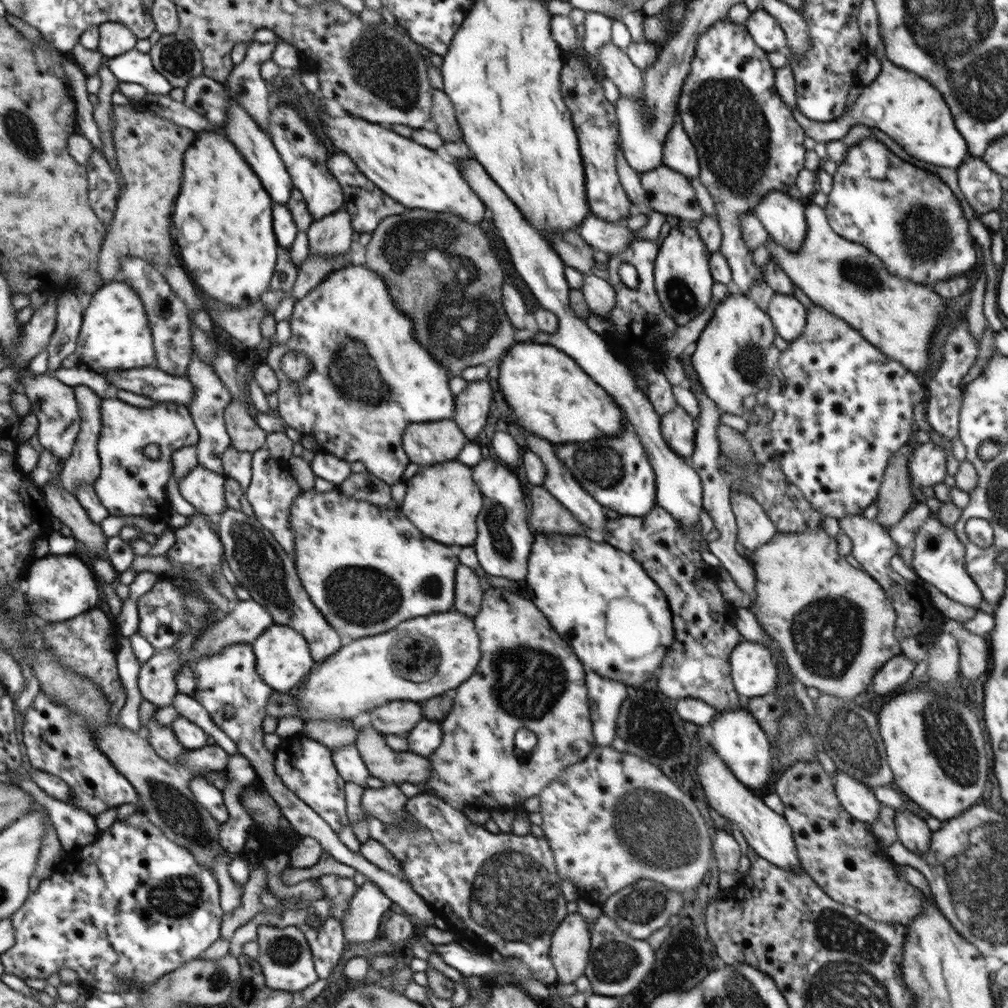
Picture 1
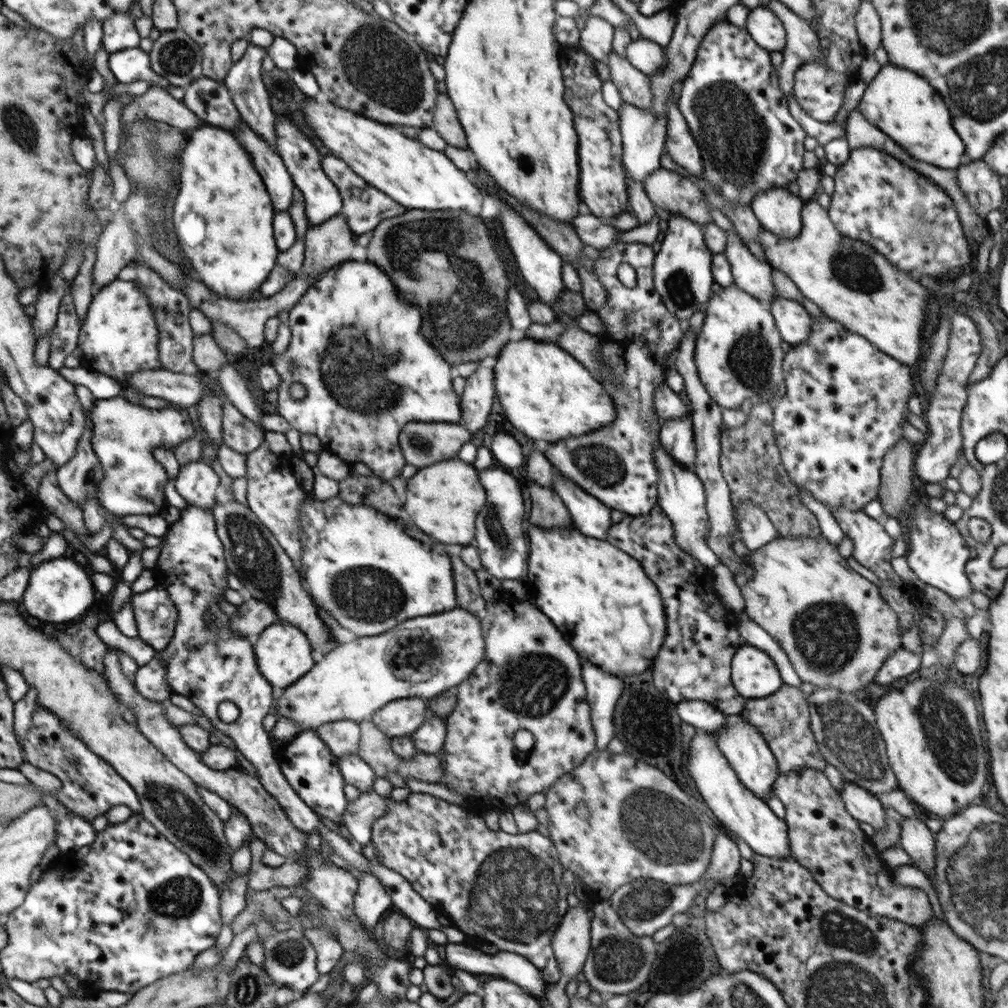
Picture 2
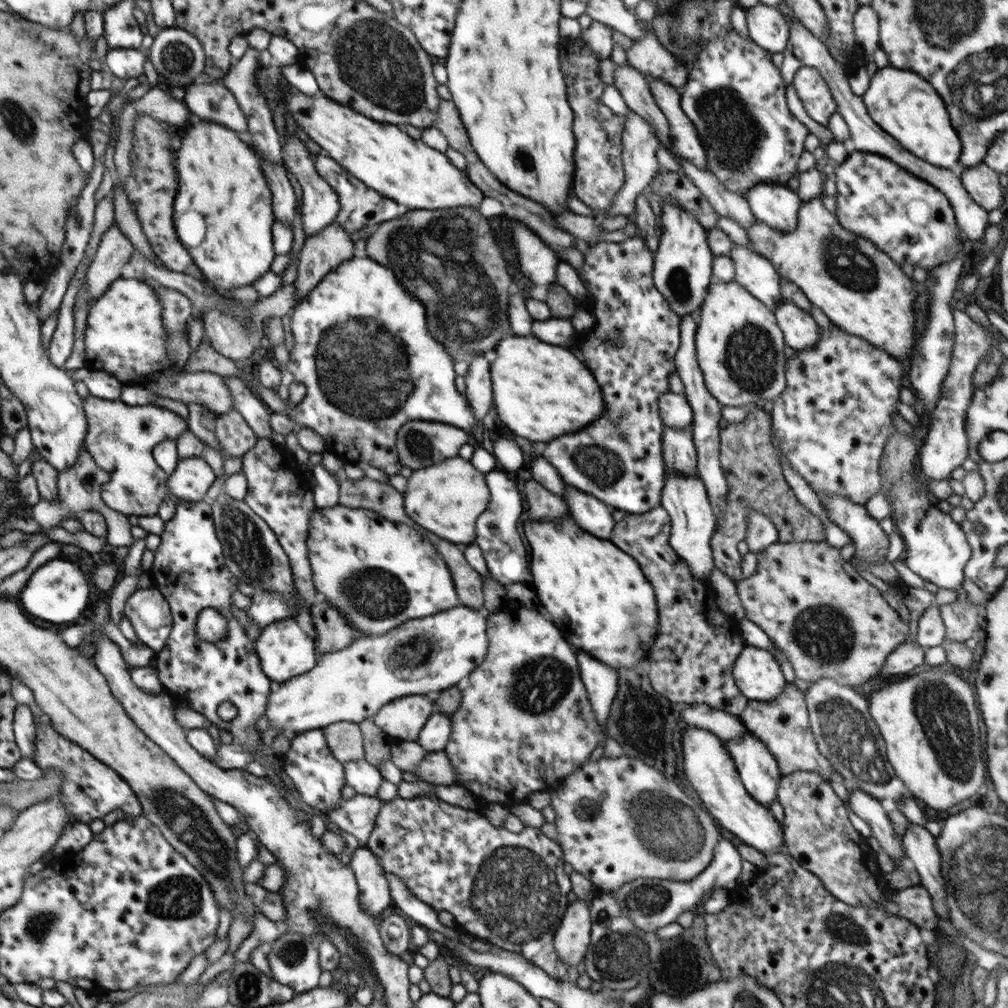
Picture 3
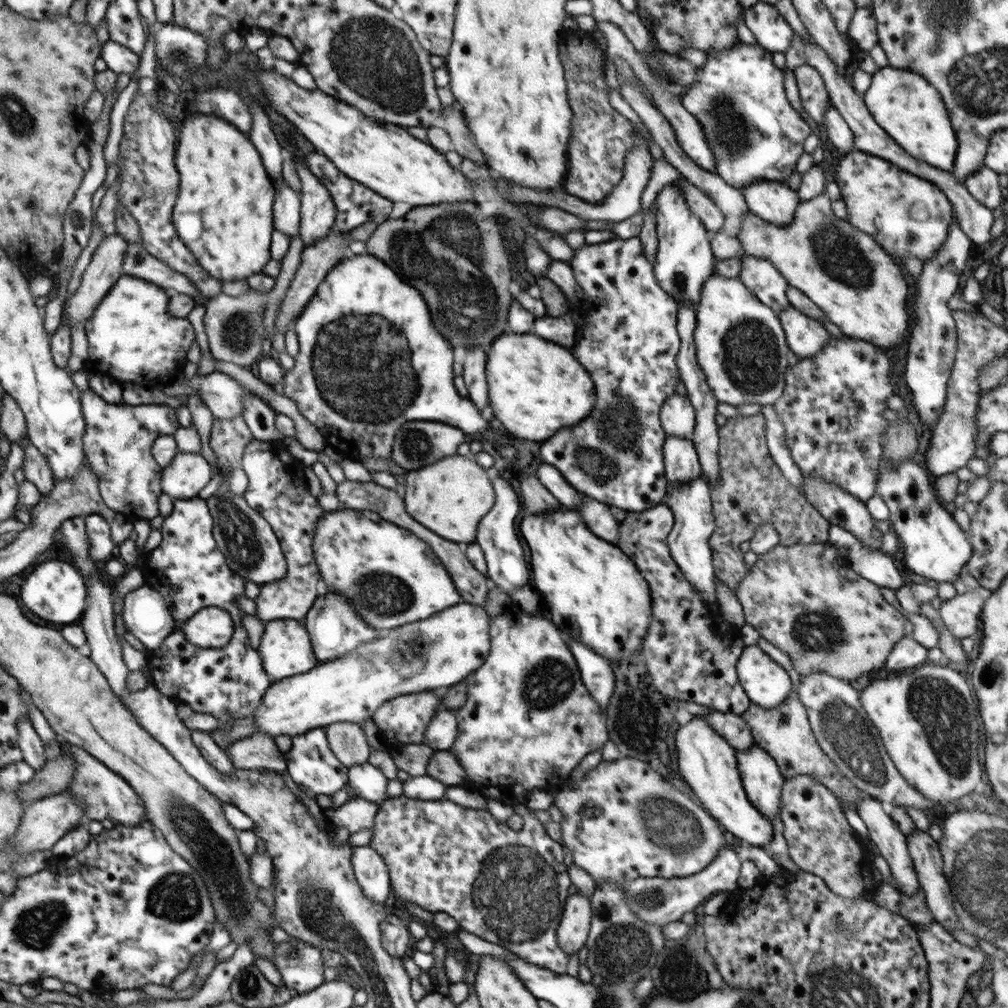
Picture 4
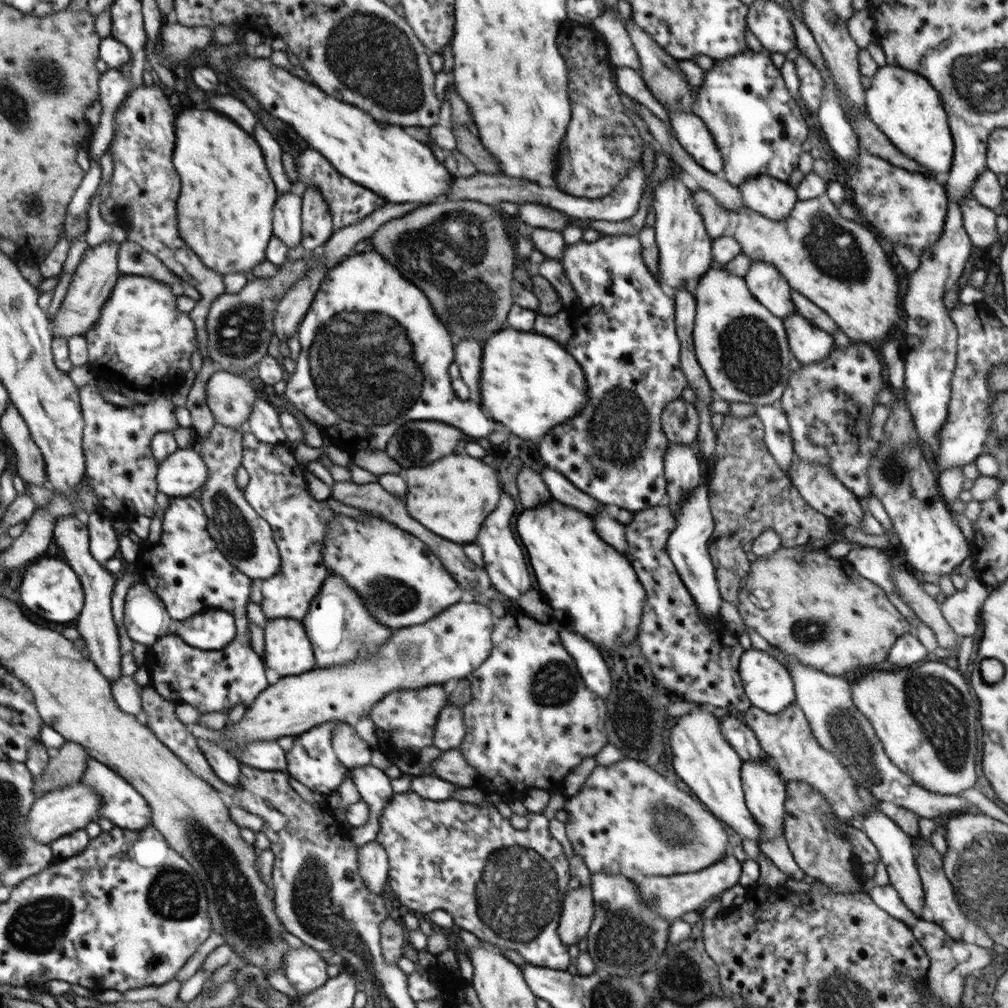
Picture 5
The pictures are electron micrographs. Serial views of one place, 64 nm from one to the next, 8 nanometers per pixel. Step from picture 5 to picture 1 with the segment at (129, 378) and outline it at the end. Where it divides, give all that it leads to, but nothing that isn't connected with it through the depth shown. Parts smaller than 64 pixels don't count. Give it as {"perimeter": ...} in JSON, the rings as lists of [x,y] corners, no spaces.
{"perimeter":[[[126,281],[105,282],[91,295],[88,306],[83,309],[81,328],[76,342],[81,365],[96,373],[129,371],[132,368],[152,367],[157,362],[156,345],[153,343],[153,329],[145,303]]]}

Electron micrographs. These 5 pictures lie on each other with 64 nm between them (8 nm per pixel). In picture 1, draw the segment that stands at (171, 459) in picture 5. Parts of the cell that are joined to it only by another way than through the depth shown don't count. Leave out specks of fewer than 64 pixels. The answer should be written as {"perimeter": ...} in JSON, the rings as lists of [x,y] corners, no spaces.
{"perimeter":[[[198,465],[179,480],[178,488],[197,511],[212,519],[224,511],[224,478],[220,474]]]}

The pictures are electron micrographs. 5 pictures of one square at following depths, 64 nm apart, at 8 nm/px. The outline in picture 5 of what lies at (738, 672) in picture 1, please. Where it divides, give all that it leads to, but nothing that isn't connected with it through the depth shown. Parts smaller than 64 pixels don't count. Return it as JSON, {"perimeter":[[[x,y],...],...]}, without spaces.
{"perimeter":[[[753,647],[744,650],[739,660],[738,672],[751,706],[760,708],[768,714],[778,714],[787,708],[788,704],[795,702],[795,688],[789,671],[780,661],[774,659],[774,656]]]}

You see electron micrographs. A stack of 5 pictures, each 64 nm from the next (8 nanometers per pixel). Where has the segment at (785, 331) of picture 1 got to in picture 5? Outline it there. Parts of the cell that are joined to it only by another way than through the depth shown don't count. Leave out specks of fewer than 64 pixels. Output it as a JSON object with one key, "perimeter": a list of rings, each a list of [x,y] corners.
{"perimeter":[[[798,312],[784,316],[783,323],[791,353],[801,363],[818,363],[832,352],[833,336]]]}

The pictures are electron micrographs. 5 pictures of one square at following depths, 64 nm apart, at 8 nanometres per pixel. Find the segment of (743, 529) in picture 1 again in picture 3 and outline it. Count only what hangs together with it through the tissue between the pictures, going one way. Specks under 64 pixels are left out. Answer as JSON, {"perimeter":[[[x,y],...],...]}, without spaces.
{"perimeter":[[[750,512],[746,518],[746,527],[747,536],[744,541],[748,543],[750,552],[762,552],[773,543],[779,542],[779,532],[775,524],[762,512]]]}

